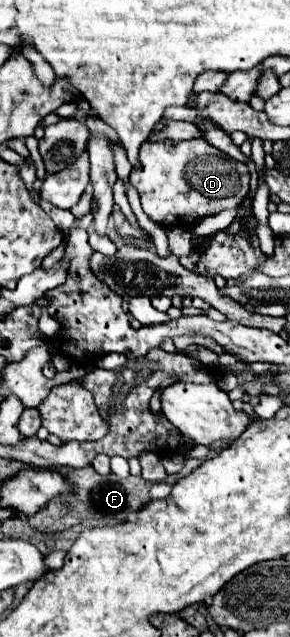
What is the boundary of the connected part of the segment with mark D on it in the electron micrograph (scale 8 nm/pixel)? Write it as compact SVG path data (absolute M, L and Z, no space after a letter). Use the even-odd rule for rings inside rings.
M204 139L144 141L138 155L140 167L130 173L130 185L138 191L144 213L162 227L190 227L200 217L238 207L250 191L248 167L226 155L212 157L219 154L220 151Z

